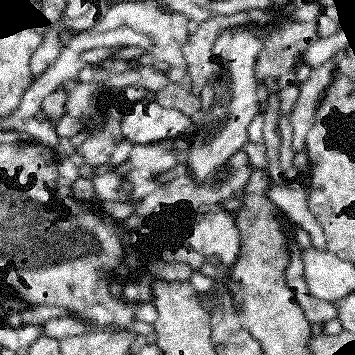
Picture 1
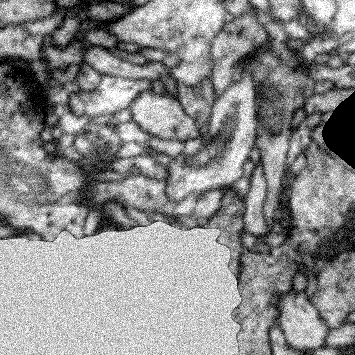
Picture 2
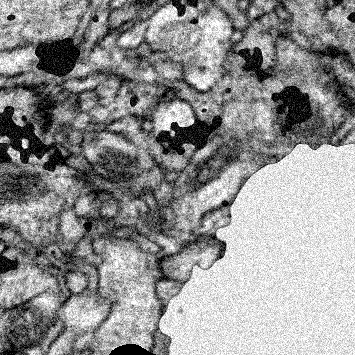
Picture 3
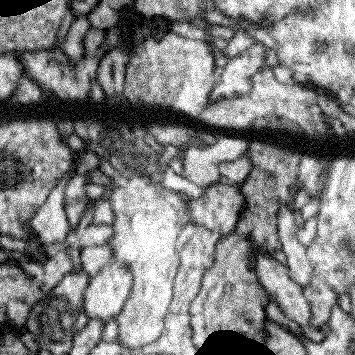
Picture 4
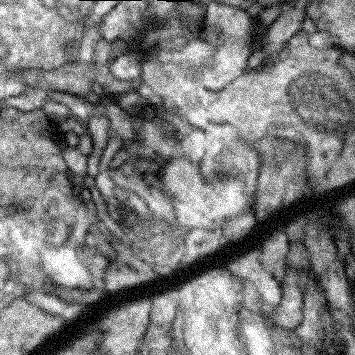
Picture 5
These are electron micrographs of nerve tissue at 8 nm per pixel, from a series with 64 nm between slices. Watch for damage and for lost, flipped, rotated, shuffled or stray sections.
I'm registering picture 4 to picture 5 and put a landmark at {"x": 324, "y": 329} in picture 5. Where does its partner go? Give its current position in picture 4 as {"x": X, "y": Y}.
{"x": 347, "y": 336}

